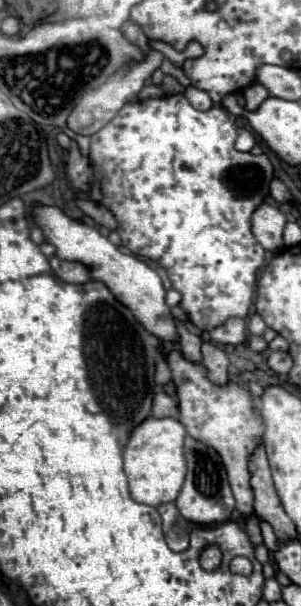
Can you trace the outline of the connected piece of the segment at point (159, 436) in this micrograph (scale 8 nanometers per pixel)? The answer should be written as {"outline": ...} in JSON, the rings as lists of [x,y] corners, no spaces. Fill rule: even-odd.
{"outline":[[[148,417],[132,431],[124,447],[124,473],[128,477],[130,495],[134,501],[150,507],[176,501],[186,477],[184,437],[186,429],[178,417]]]}

